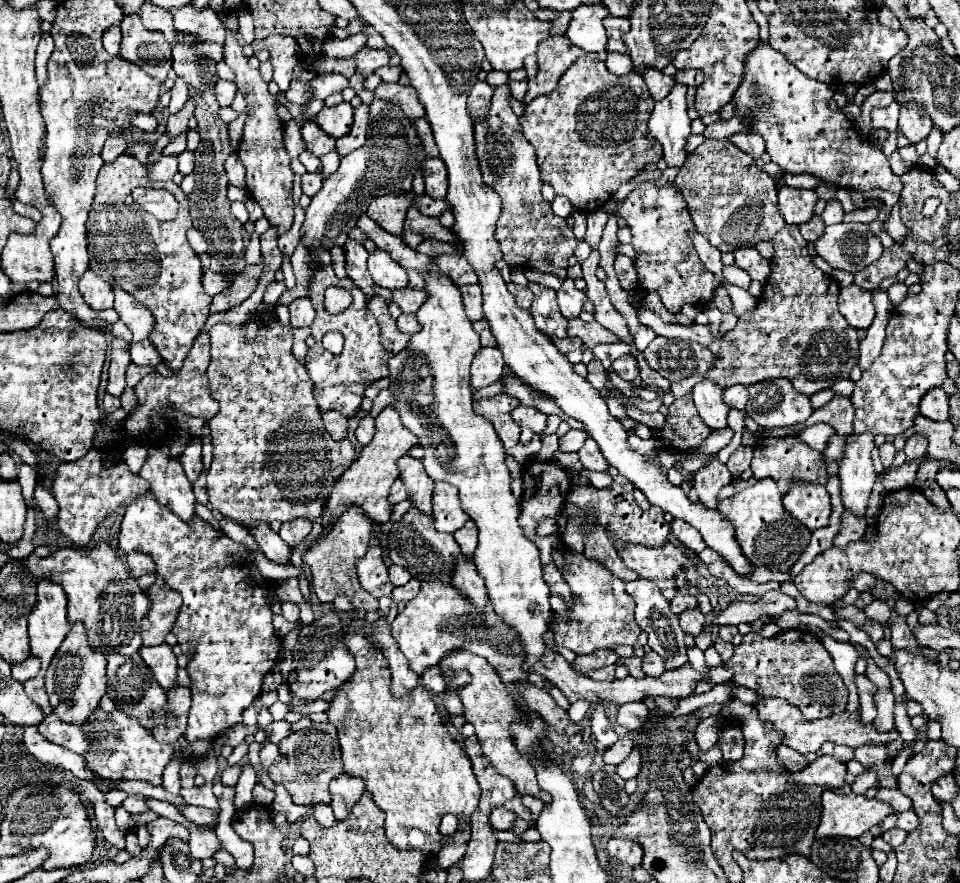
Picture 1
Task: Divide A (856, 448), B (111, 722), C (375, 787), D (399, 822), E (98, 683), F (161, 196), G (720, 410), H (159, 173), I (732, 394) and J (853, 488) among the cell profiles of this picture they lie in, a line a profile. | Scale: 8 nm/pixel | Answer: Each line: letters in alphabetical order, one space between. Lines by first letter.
A J
B
C D
E
F
G
H
I

